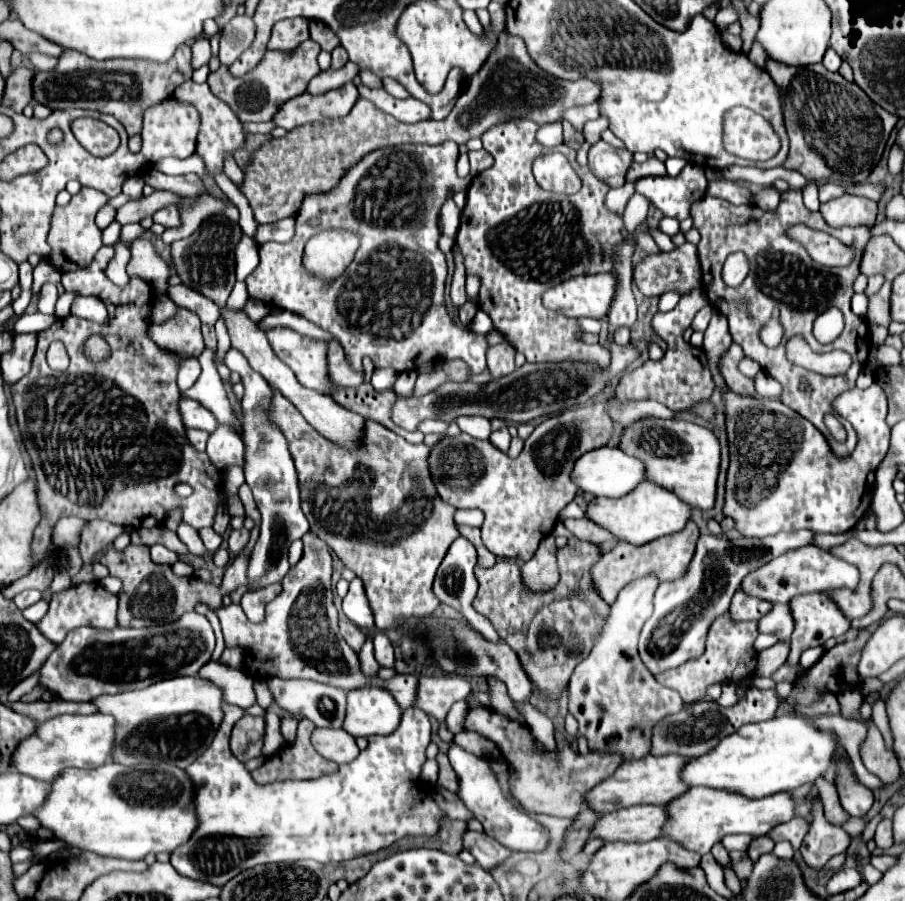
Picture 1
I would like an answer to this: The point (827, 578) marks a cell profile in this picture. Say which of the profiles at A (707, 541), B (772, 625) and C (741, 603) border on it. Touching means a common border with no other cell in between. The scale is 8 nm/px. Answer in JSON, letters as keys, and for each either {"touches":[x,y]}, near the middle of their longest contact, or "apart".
{"A":{"touches":[771,560]},"B":{"touches":[780,603]},"C":{"touches":[756,596]}}

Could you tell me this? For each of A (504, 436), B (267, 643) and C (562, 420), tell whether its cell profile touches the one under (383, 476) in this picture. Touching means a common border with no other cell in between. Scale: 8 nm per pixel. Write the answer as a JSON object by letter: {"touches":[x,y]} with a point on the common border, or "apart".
{"A":"apart","B":{"touches":[321,538]},"C":{"touches":[435,483]}}

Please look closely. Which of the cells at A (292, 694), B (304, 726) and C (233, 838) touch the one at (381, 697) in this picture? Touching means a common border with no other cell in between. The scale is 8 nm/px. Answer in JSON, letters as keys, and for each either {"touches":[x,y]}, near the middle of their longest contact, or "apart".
{"A":{"touches":[346,710]},"B":"apart","C":{"touches":[390,732]}}

